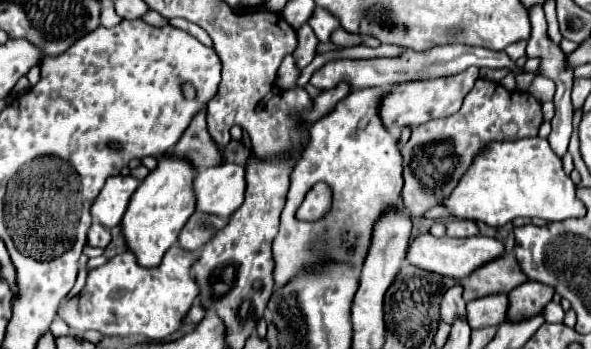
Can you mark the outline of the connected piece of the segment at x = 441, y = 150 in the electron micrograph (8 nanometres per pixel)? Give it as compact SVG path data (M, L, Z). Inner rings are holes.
M482 78L476 80L474 88L464 98L462 108L454 116L412 128L410 140L400 148L404 158L404 206L412 216L424 216L430 208L438 206L452 188L456 188L456 180L460 180L460 176L464 176L464 172L472 166L476 152L496 140L538 136L542 120L540 102L532 94L520 90L508 92L498 82Z

